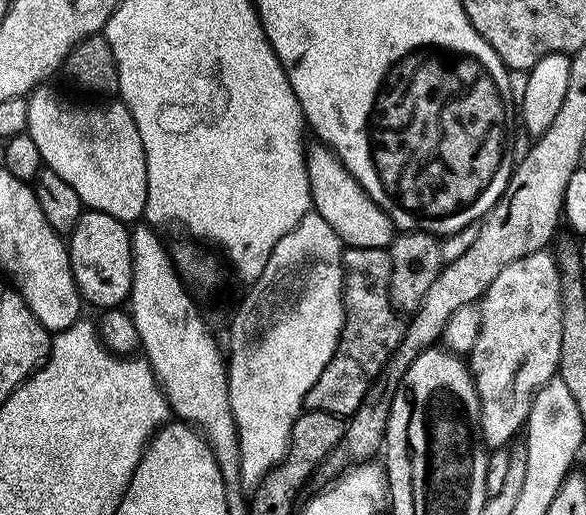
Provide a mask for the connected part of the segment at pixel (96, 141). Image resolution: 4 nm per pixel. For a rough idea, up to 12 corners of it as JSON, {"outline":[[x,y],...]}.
{"outline":[[40,85],[26,134],[84,208],[147,209],[145,149],[121,101]]}

